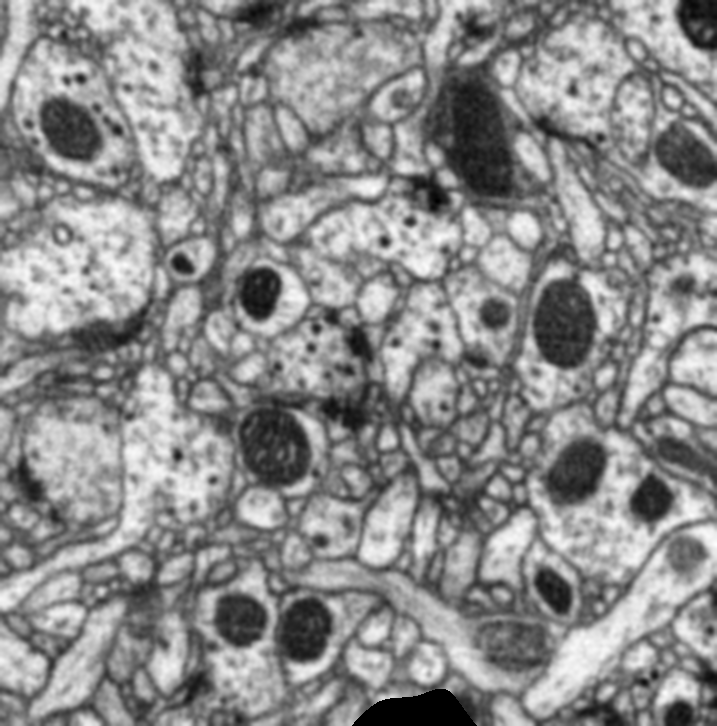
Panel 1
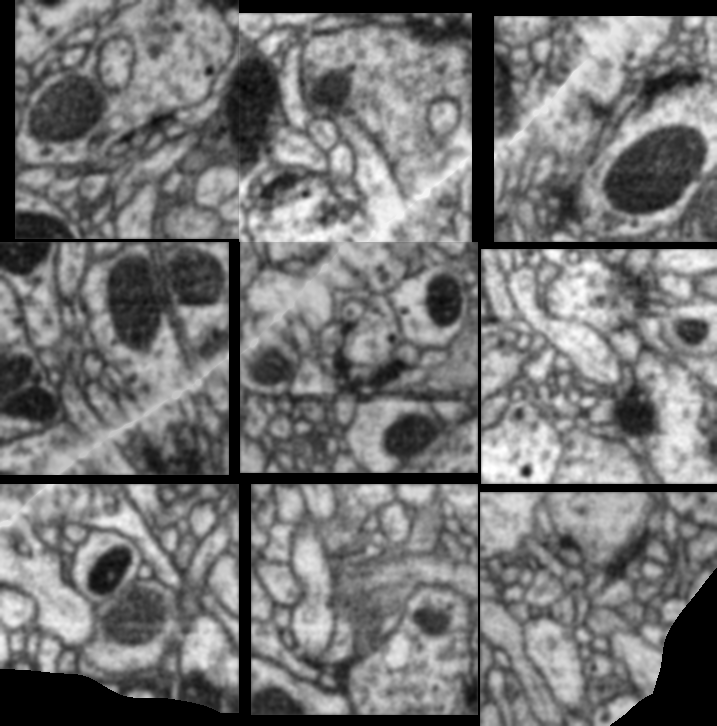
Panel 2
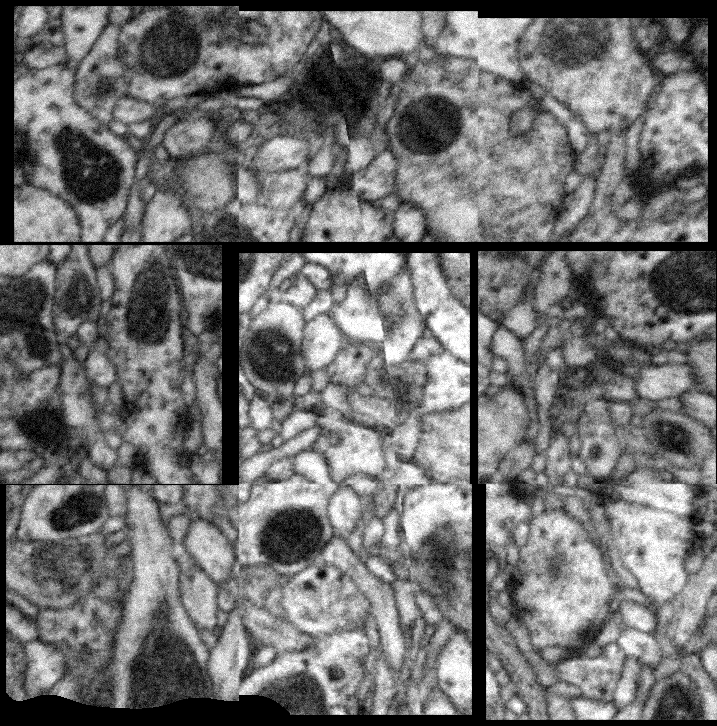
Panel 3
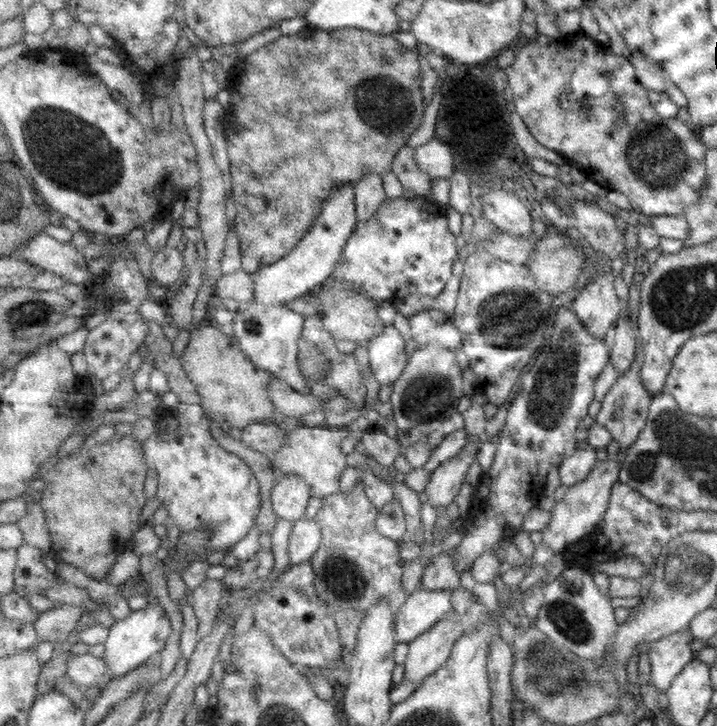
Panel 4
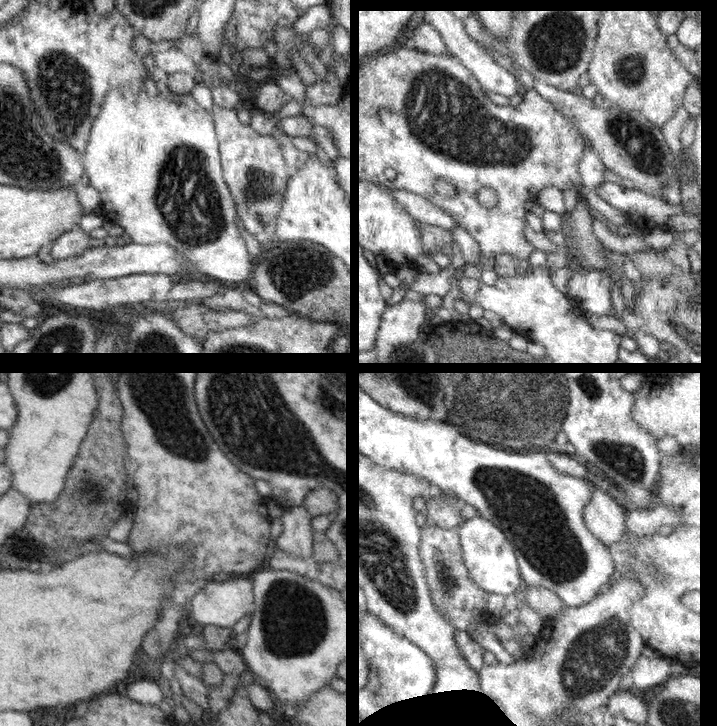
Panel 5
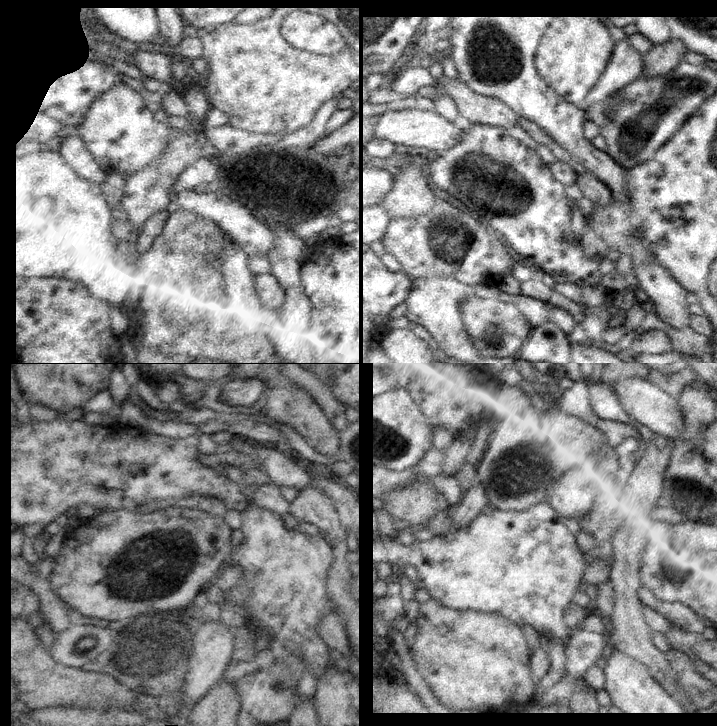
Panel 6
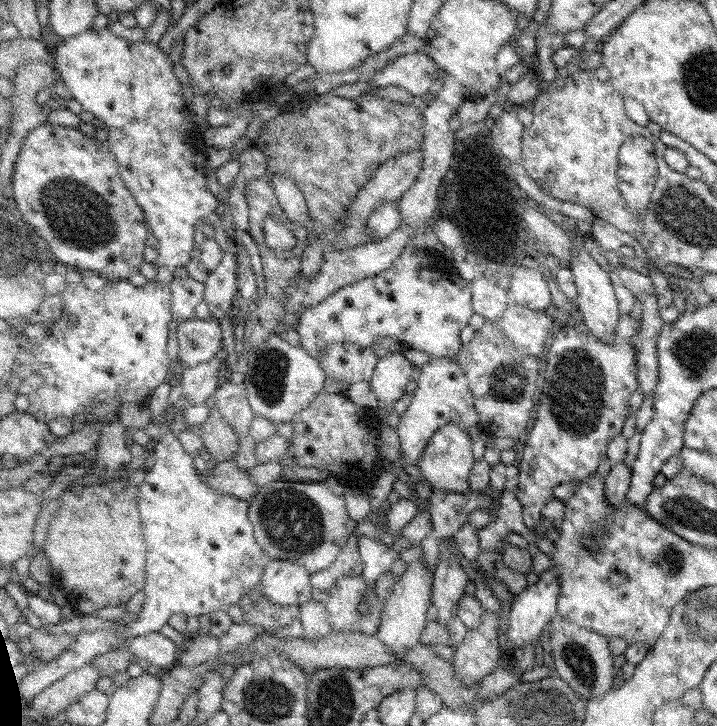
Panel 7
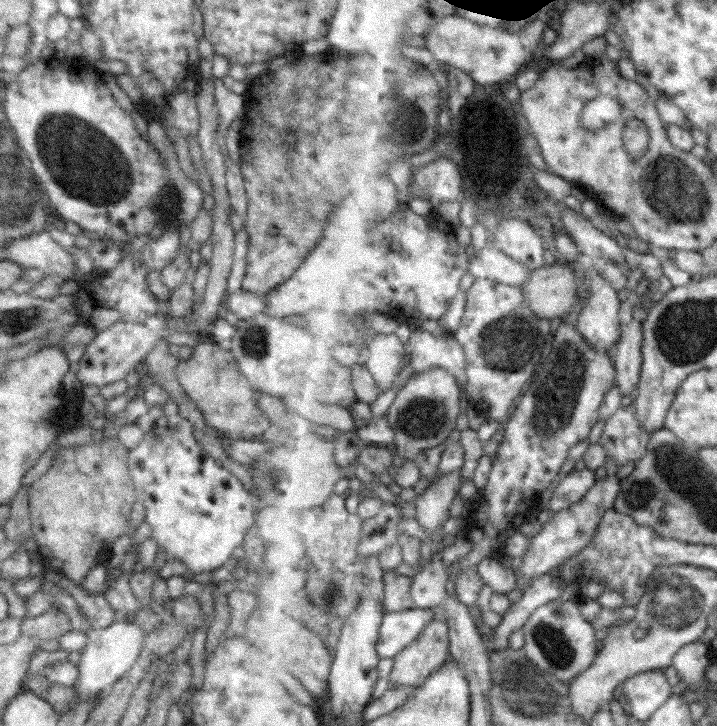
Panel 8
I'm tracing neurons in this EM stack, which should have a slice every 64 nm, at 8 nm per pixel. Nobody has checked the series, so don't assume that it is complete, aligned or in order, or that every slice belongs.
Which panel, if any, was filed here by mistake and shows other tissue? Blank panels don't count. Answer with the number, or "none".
5

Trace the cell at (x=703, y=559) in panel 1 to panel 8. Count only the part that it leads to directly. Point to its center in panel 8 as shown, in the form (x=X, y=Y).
(x=675, y=604)

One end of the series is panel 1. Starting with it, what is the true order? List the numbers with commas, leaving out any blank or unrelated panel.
1, 7, 6, 2, 8, 4, 3

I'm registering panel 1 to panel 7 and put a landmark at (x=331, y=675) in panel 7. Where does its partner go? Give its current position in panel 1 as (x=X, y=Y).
(x=310, y=599)

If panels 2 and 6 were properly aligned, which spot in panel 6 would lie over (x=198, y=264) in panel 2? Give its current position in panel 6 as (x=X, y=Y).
(x=437, y=228)

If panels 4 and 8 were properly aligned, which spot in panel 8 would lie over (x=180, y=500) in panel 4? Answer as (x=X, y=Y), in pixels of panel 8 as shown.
(x=172, y=514)

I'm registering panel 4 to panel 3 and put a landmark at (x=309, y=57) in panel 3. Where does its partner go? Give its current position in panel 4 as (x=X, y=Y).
(x=509, y=105)

